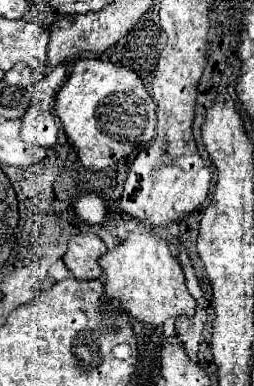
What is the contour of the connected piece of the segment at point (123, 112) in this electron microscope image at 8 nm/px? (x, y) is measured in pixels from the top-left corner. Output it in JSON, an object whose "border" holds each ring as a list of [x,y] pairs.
{"border":[[[126,57],[117,64],[101,58],[73,64],[73,72],[55,98],[55,114],[87,170],[101,170],[153,140],[155,100],[149,94],[148,79],[140,77]]]}

